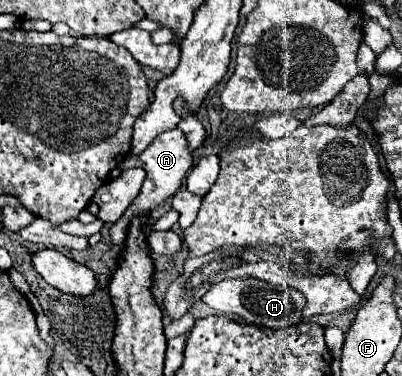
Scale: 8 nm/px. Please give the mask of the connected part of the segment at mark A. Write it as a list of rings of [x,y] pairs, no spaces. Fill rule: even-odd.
[[[173,129],[173,131],[165,131],[161,135],[157,135],[157,139],[153,139],[153,143],[141,151],[139,155],[127,155],[127,159],[123,159],[123,163],[119,165],[121,169],[131,169],[131,167],[141,167],[145,169],[147,177],[143,181],[143,187],[141,187],[141,193],[137,195],[137,199],[133,201],[133,205],[125,211],[125,215],[111,225],[111,239],[115,245],[123,245],[125,243],[125,237],[127,237],[127,227],[129,227],[129,221],[135,217],[135,215],[143,215],[143,213],[151,213],[157,205],[161,205],[167,197],[175,195],[179,191],[179,185],[185,177],[185,173],[193,167],[193,151],[189,149],[187,145],[187,139],[183,135],[181,129]]]

